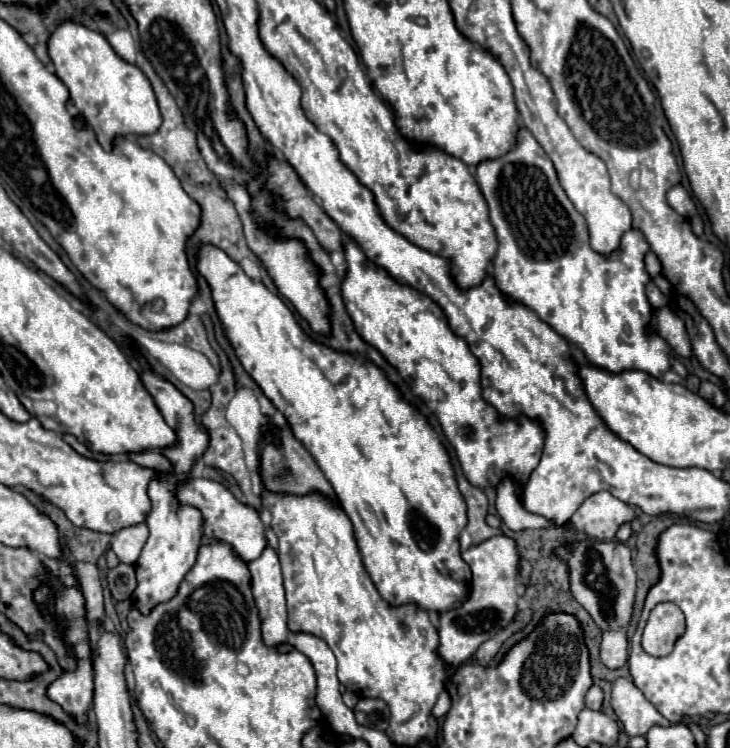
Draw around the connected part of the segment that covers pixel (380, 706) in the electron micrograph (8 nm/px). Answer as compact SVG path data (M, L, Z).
M360 698L354 706L354 716L358 724L374 730L386 730L390 720L390 710L382 700L376 698Z

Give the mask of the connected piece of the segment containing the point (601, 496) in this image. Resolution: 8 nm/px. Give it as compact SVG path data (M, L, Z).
M598 492L586 498L570 518L576 532L600 540L608 540L608 530L618 530L624 522L632 520L634 510L610 492Z

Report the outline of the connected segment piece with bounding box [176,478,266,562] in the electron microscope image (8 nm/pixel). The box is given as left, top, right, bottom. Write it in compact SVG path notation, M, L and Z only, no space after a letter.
M188 478L188 480L180 480L178 488L176 488L176 496L180 504L186 506L194 506L202 512L202 526L204 526L204 534L214 536L216 540L228 542L232 544L232 548L242 556L244 562L256 560L262 550L266 548L266 536L264 536L264 524L258 516L258 512L250 506L240 504L230 490L226 490L222 484L212 482L212 480L204 480L204 478Z

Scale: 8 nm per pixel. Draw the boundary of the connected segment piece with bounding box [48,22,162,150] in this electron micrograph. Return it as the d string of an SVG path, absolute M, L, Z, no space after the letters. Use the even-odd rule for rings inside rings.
M64 22L52 32L48 40L48 54L56 68L56 76L70 90L70 104L94 128L102 148L110 150L118 136L146 136L160 128L162 116L150 80L138 66L116 56L100 32L76 22Z

